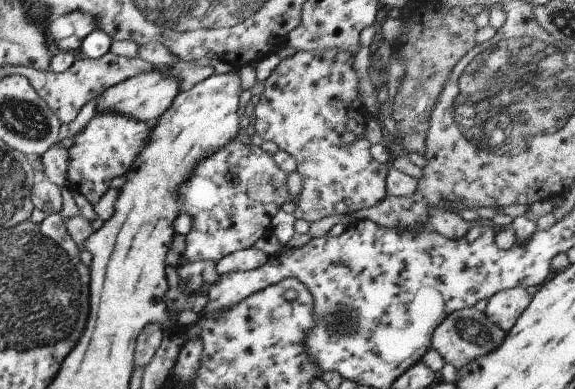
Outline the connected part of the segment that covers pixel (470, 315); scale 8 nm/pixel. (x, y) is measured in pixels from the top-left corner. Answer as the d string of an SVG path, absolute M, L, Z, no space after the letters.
M462 308L450 312L431 333L430 347L440 354L445 363L450 363L456 369L473 362L474 358L494 351L502 341L505 333L489 319L485 318L484 312L475 308Z

